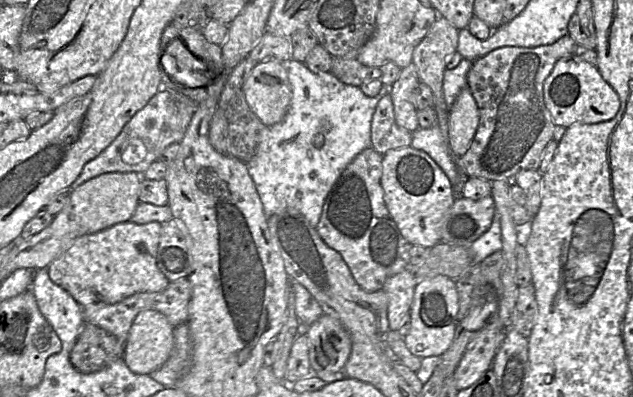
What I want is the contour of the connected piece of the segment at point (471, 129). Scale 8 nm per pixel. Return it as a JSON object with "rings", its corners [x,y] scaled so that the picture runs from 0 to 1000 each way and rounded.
{"rings":[[[736,217],[709,275],[708,355],[712,385],[720,398],[731,393],[742,373],[757,305],[755,267]]]}

